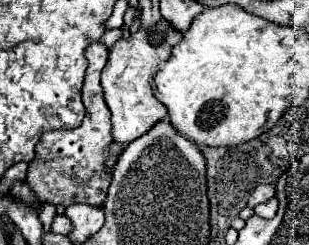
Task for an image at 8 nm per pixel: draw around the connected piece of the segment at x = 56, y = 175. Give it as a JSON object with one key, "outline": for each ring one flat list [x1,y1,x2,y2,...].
{"outline":[[92,43,86,49,88,69,82,87,82,101,86,107,86,117,80,127,72,131,46,131,42,141,36,145,36,157,28,167,26,183,38,201,48,201,52,205,72,205,88,203,102,205,106,201,106,191,112,181,112,169,106,167,110,137,110,111,104,101,104,89,100,85,100,73,108,63,108,49,102,43]]}

